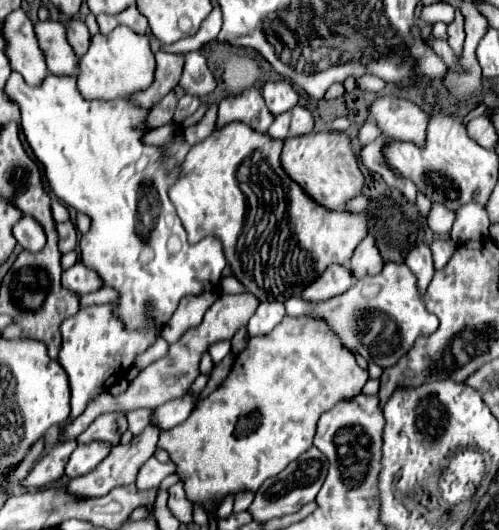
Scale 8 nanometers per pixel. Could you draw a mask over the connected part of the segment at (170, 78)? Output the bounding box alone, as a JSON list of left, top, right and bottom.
[132,52,182,108]

